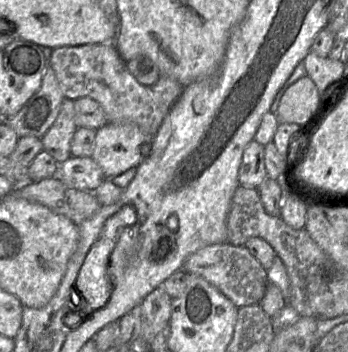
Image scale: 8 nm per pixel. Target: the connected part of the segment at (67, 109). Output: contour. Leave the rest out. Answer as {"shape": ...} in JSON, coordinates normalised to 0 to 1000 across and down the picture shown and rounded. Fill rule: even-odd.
{"shape":[[[184,281],[152,355],[118,389],[124,426],[172,466],[204,440],[204,403],[221,369],[213,284]]]}

